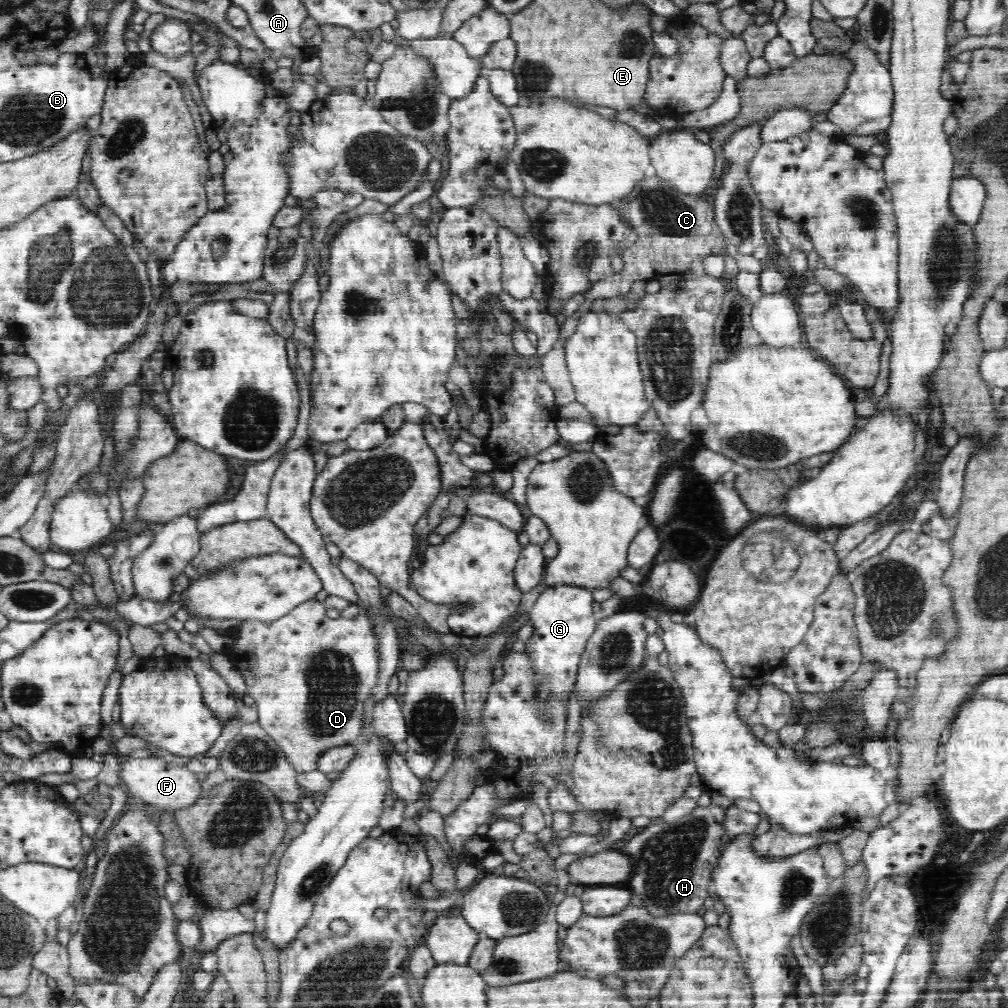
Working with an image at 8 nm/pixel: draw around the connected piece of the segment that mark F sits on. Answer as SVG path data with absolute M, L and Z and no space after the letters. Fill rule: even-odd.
M136 754L121 763L120 782L131 798L136 798L154 805L159 811L176 812L195 804L201 798L202 786L196 774L190 772L186 765L165 762L157 757L144 757Z

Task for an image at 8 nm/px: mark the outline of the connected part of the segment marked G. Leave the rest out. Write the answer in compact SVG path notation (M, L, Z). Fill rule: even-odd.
M558 584L546 588L532 606L528 619L532 622L534 630L528 643L525 644L525 651L535 670L533 699L539 708L550 700L567 702L570 698L582 660L582 652L599 619L596 612L592 591L571 584Z

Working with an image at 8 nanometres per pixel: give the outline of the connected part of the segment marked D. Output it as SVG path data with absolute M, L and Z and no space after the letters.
M308 600L300 606L288 611L284 616L278 617L266 623L266 621L244 619L240 624L240 628L232 634L234 646L230 652L226 652L226 656L234 663L234 666L242 673L246 683L244 698L254 705L258 711L258 723L270 735L284 754L292 767L298 773L309 773L316 769L316 760L319 760L320 754L326 752L329 748L336 746L357 744L361 741L362 726L364 726L364 702L370 698L371 692L377 683L379 671L379 655L377 654L377 636L373 632L372 620L367 616L367 612L360 610L354 618L339 617L336 619L328 618L326 615L327 608L318 600Z

